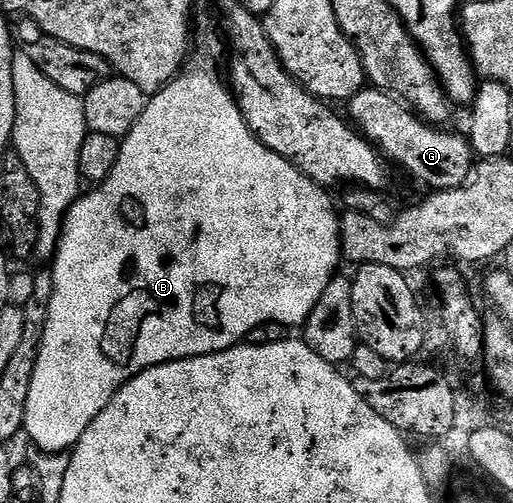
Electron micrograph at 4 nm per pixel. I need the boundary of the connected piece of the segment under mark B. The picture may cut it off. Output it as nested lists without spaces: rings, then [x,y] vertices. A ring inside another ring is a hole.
[[[198,23],[197,33],[193,38],[193,53],[190,55],[189,61],[180,70],[177,77],[163,87],[157,93],[150,95],[145,112],[141,116],[141,120],[137,120],[137,124],[133,124],[133,128],[127,133],[127,137],[122,139],[119,147],[119,159],[113,168],[113,172],[109,172],[109,176],[104,182],[98,186],[88,189],[86,193],[75,199],[74,204],[69,208],[66,218],[63,220],[63,234],[59,237],[59,248],[55,251],[53,259],[53,296],[51,303],[47,309],[47,319],[45,320],[45,328],[43,329],[43,339],[39,345],[39,355],[37,356],[37,368],[33,368],[33,384],[29,384],[29,404],[25,404],[25,424],[23,425],[26,437],[31,437],[31,442],[42,453],[45,454],[61,454],[70,451],[81,440],[81,436],[85,436],[85,428],[89,428],[89,424],[93,424],[93,420],[97,420],[97,416],[101,416],[101,412],[109,404],[109,400],[113,400],[113,396],[119,391],[130,378],[137,377],[141,372],[145,372],[154,366],[160,366],[166,362],[176,362],[177,360],[185,360],[186,358],[196,358],[197,356],[209,356],[216,354],[222,350],[228,350],[234,346],[240,345],[246,339],[247,334],[264,325],[266,322],[279,322],[281,325],[290,328],[302,327],[307,321],[308,316],[313,312],[313,308],[321,300],[321,296],[329,288],[332,278],[336,277],[335,270],[341,263],[343,258],[343,241],[339,238],[339,219],[340,215],[335,214],[335,210],[331,207],[331,198],[326,189],[317,185],[313,179],[307,178],[296,168],[295,163],[290,162],[287,158],[277,156],[277,152],[273,152],[269,148],[265,148],[265,144],[261,144],[255,138],[255,133],[247,126],[247,121],[243,119],[243,113],[239,110],[239,103],[235,101],[235,95],[230,89],[219,79],[219,49],[224,49],[225,42],[219,34],[210,26],[209,23]]]

